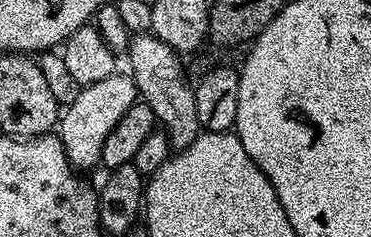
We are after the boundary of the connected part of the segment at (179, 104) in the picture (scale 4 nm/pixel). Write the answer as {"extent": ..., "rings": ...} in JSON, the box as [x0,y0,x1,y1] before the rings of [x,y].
{"extent":[127,34,200,149],"rings":[[[135,34],[130,37],[131,45],[127,48],[127,64],[129,75],[135,81],[137,90],[139,91],[139,100],[148,104],[153,110],[158,127],[171,143],[172,149],[188,148],[190,144],[200,134],[200,126],[197,122],[197,102],[195,101],[194,87],[183,77],[183,64],[180,53],[174,52],[169,46],[165,46],[165,42],[161,42],[156,36],[150,34]]]}

